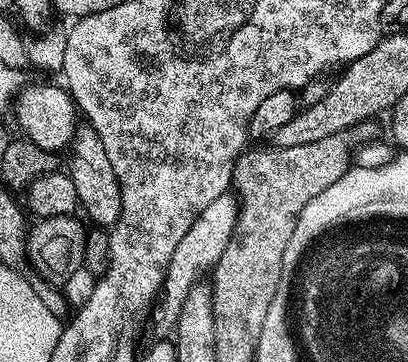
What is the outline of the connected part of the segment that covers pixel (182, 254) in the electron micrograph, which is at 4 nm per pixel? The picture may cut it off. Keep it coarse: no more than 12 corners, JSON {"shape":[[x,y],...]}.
{"shape":[[223,193],[182,237],[152,304],[156,336],[177,326],[199,273],[228,246],[238,200]]}

